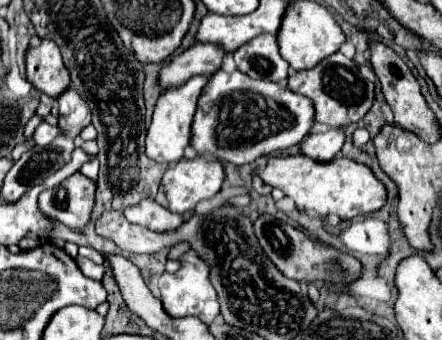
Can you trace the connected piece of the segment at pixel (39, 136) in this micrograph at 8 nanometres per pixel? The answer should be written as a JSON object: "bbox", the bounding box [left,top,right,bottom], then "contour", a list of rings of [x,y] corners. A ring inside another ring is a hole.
{"bbox":[35,123,63,145],"contour":[[[41,123],[37,129],[35,129],[35,141],[37,141],[37,145],[49,145],[55,137],[59,137],[63,131],[59,129],[59,127],[53,127],[53,125],[49,125],[49,123]]]}

